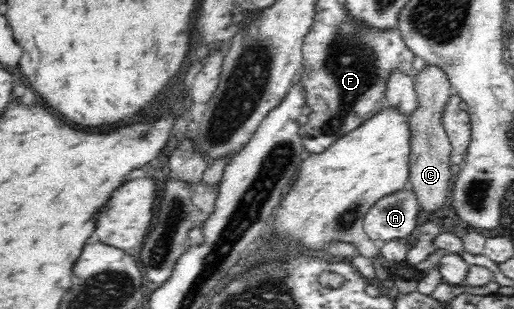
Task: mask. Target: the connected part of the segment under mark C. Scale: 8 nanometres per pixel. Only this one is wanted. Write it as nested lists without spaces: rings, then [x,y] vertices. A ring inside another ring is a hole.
[[[429,64],[426,69],[417,72],[414,79],[418,106],[417,110],[407,118],[410,124],[408,183],[417,195],[420,208],[433,212],[443,206],[443,203],[449,202],[447,194],[451,191],[455,175],[450,161],[452,146],[442,125],[442,108],[455,93],[445,73],[436,66]]]

